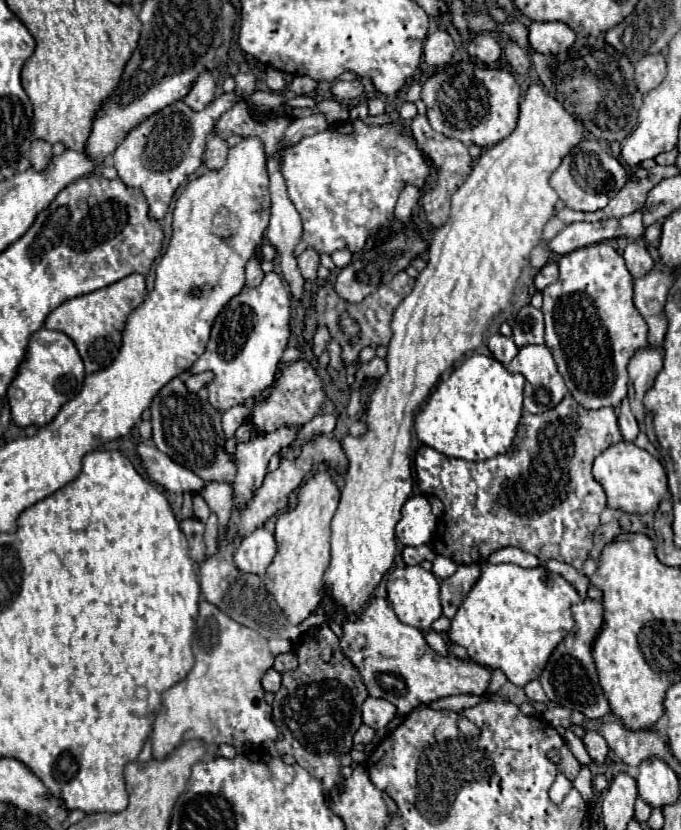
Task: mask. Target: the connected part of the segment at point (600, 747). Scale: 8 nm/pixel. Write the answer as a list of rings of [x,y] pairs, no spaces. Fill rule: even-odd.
[[[588,730],[588,732],[584,734],[582,742],[584,742],[584,746],[586,746],[588,754],[592,756],[592,760],[594,760],[596,764],[602,764],[602,762],[606,760],[606,754],[608,754],[608,744],[606,744],[606,740],[604,740],[598,732]]]

